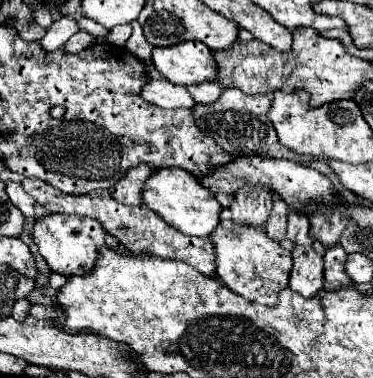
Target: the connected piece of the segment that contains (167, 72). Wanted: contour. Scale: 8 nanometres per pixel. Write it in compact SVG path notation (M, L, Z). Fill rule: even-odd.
M183 42L167 48L153 48L151 62L169 82L189 86L217 80L217 62L203 42Z

